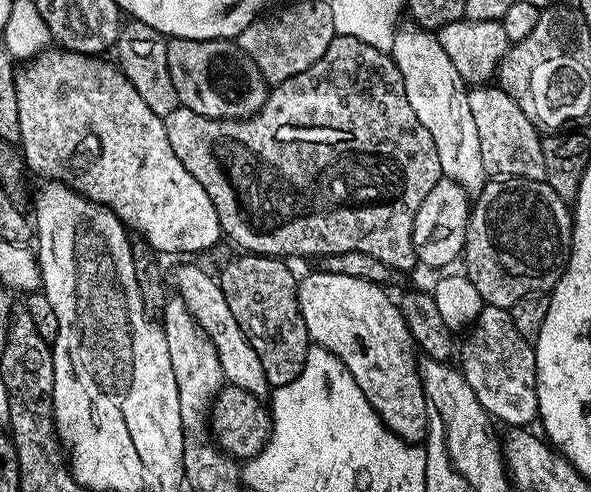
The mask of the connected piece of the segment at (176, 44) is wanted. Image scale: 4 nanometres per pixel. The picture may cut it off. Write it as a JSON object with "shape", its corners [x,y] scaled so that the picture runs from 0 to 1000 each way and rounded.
{"shape":[[[289,75],[281,93],[291,169],[298,169],[298,193],[313,220],[347,238],[377,238],[401,246],[430,236],[447,217],[453,169],[433,128],[426,128],[423,114],[403,93],[401,81],[340,83]]]}

